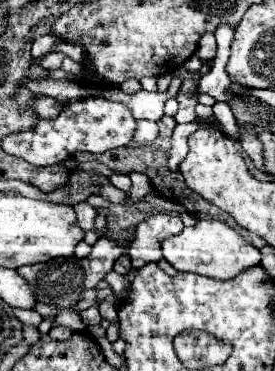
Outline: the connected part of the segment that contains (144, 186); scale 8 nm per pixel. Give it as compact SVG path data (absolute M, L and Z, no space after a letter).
M132 172L130 178L132 178L132 190L130 190L130 198L132 198L132 200L138 200L138 198L142 198L142 196L146 196L146 194L152 192L152 188L150 188L150 178L148 178L146 174Z

